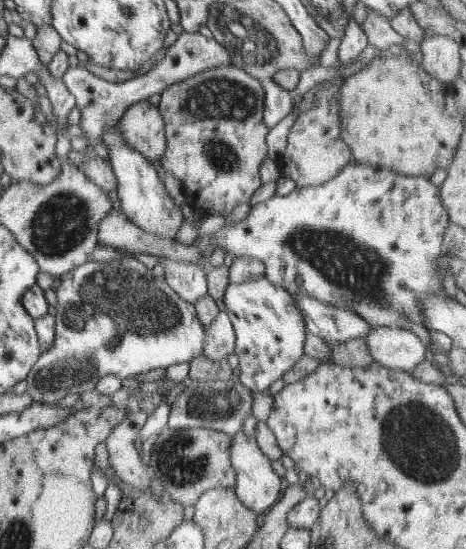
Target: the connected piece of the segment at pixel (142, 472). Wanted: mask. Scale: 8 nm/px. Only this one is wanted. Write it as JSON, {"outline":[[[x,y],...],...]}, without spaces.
{"outline":[[[145,411],[131,412],[105,440],[111,468],[119,479],[137,490],[147,490],[151,486],[150,469],[135,447],[135,439],[148,417]]]}

